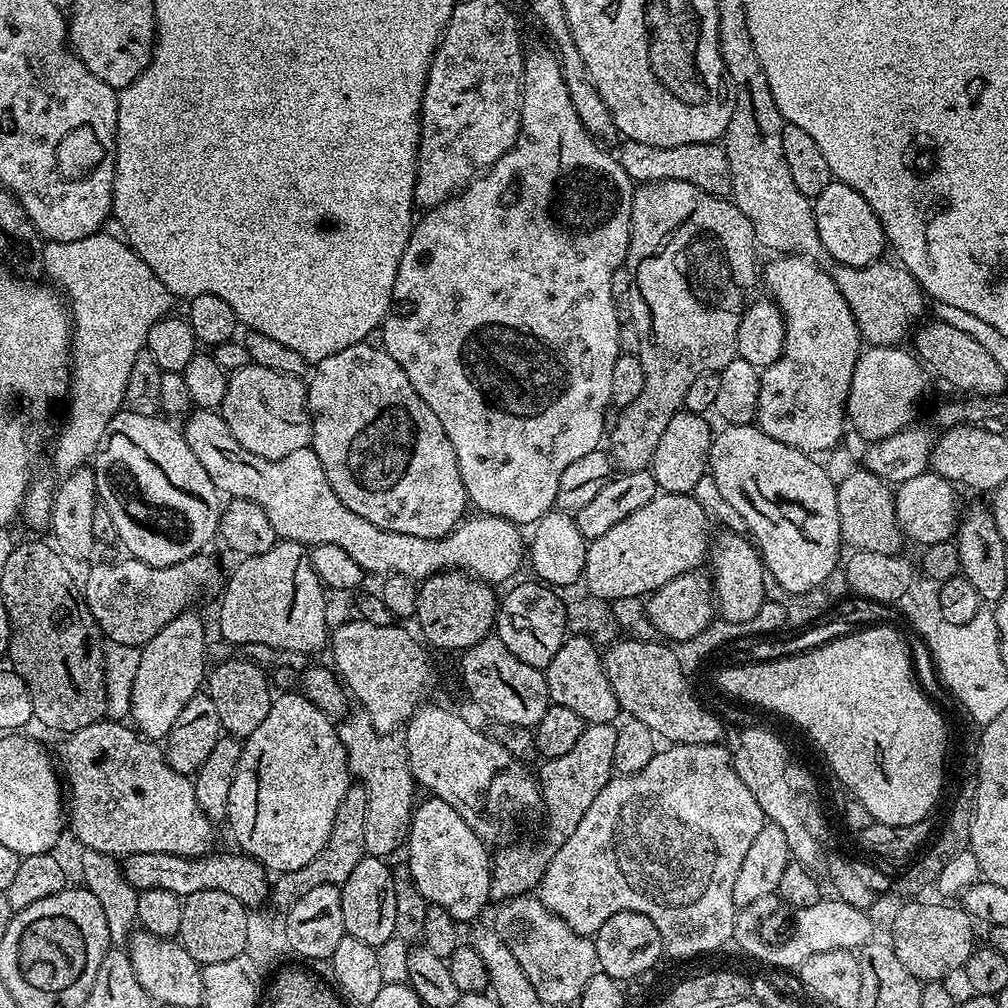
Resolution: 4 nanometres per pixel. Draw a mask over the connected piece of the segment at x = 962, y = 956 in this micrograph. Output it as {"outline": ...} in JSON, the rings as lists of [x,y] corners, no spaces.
{"outline":[[[908,902],[904,909],[897,914],[892,920],[892,937],[890,943],[892,948],[898,954],[898,962],[902,962],[902,966],[906,966],[906,970],[910,970],[910,974],[914,974],[917,980],[921,982],[940,982],[951,972],[959,973],[964,967],[964,963],[970,958],[970,954],[974,951],[974,945],[977,943],[974,921],[963,907],[956,906],[951,908],[951,903],[940,902],[944,904],[916,904],[920,902]]]}

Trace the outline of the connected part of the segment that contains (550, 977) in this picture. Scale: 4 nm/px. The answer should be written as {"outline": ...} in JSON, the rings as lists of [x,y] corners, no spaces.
{"outline":[[[529,894],[505,903],[496,916],[494,930],[510,946],[510,954],[518,958],[518,966],[530,978],[530,986],[538,990],[538,998],[546,1006],[572,1004],[579,1001],[586,982],[598,971],[596,945],[587,936],[580,936],[566,926],[544,905],[539,895]]]}

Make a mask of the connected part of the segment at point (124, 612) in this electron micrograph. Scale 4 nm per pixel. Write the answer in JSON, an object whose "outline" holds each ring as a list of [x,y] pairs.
{"outline":[[[208,554],[191,556],[174,566],[161,568],[143,564],[140,560],[124,558],[121,564],[94,565],[89,570],[88,577],[82,580],[82,591],[90,614],[94,614],[96,625],[111,643],[140,648],[148,644],[150,638],[154,638],[154,634],[162,631],[172,620],[185,615],[191,609],[188,607],[203,594],[204,588],[210,587],[219,576],[220,568],[208,557]]]}

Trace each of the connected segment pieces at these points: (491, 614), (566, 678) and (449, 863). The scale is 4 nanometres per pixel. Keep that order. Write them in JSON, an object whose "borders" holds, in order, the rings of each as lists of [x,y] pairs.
{"borders":[[[[445,570],[429,576],[419,585],[419,590],[414,620],[420,623],[423,639],[429,645],[467,650],[493,631],[498,611],[493,585],[463,570]]],[[[572,634],[565,639],[558,654],[554,654],[554,662],[546,669],[548,698],[551,703],[570,706],[570,710],[588,724],[611,724],[621,715],[622,709],[604,668],[601,649],[596,649],[595,642],[591,635]]],[[[422,799],[412,813],[412,827],[406,841],[408,868],[416,888],[428,904],[436,904],[457,922],[472,920],[490,904],[492,865],[481,833],[471,828],[444,800]]]]}

